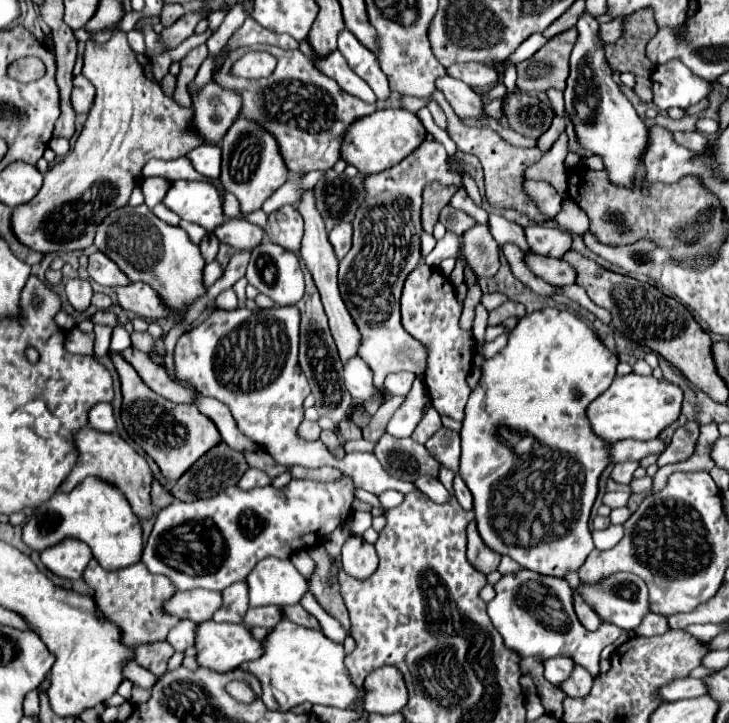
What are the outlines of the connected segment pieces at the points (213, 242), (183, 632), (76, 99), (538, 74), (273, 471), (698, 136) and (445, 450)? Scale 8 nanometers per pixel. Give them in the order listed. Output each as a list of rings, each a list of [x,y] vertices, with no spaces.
[[[207,234],[207,236],[201,240],[199,248],[201,248],[201,254],[203,254],[205,262],[211,262],[211,260],[217,256],[217,252],[219,252],[219,240],[217,240],[213,234]]]
[[[181,620],[175,628],[171,628],[171,632],[167,636],[167,642],[171,642],[171,646],[177,652],[183,652],[183,650],[187,650],[189,646],[195,644],[195,628],[197,628],[195,622]]]
[[[83,74],[73,78],[73,94],[71,94],[71,102],[75,112],[89,112],[91,102],[95,100],[95,88],[91,86],[91,82],[87,78],[83,78]]]
[[[571,28],[547,40],[531,58],[517,64],[517,88],[523,92],[547,92],[551,88],[563,92],[569,76],[569,56],[575,46],[577,30]]]
[[[265,451],[243,452],[243,454],[245,454],[245,458],[247,458],[247,462],[249,462],[249,467],[259,468],[259,470],[267,472],[271,478],[287,472],[287,468],[289,468],[289,466],[277,464]]]
[[[675,132],[673,136],[675,136],[675,140],[679,140],[679,144],[687,146],[693,152],[703,152],[709,142],[709,138],[701,132]]]
[[[439,430],[435,432],[427,442],[425,442],[427,450],[433,454],[433,458],[441,464],[445,464],[447,468],[451,468],[453,472],[459,470],[459,456],[461,456],[461,448],[459,448],[459,432],[451,432],[451,430]]]

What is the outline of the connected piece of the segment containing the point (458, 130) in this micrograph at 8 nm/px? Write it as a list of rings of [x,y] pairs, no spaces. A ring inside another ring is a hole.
[[[435,90],[432,99],[447,114],[447,120],[449,120],[449,138],[457,144],[457,148],[463,150],[463,152],[471,152],[471,154],[479,156],[483,172],[485,172],[485,192],[487,192],[489,204],[499,206],[499,208],[517,208],[519,212],[527,214],[533,222],[539,222],[539,224],[547,222],[549,218],[539,210],[539,206],[527,196],[527,192],[523,188],[523,184],[525,184],[525,168],[529,168],[535,162],[539,162],[543,152],[539,152],[539,148],[525,148],[523,150],[523,148],[509,146],[499,134],[491,134],[491,130],[469,130],[467,126],[463,126],[459,122],[459,118],[451,110],[449,102],[439,94],[439,90]]]

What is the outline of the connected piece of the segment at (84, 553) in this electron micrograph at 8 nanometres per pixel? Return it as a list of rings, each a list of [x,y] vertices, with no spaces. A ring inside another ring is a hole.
[[[65,538],[63,542],[57,542],[55,546],[41,552],[41,562],[51,572],[63,578],[73,578],[73,580],[83,574],[91,558],[93,554],[89,546],[75,538]]]

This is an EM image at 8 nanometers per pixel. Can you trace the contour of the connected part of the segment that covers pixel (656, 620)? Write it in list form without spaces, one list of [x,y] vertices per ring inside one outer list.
[[[649,614],[635,628],[635,634],[639,634],[639,636],[657,636],[657,634],[663,634],[667,630],[669,630],[669,626],[667,626],[667,618],[665,616],[661,616],[661,614]]]

